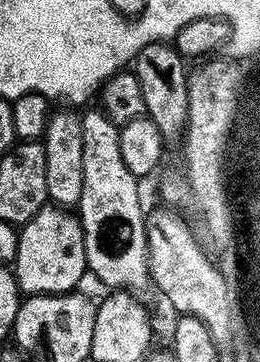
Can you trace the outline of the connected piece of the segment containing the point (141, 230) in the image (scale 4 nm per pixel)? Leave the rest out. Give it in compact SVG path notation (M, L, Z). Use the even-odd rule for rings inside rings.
M103 110L83 113L82 126L82 198L78 205L78 219L84 231L88 272L96 275L108 290L141 294L150 288L148 267L148 226L146 208L140 205L138 178L127 169L119 145L121 129Z

